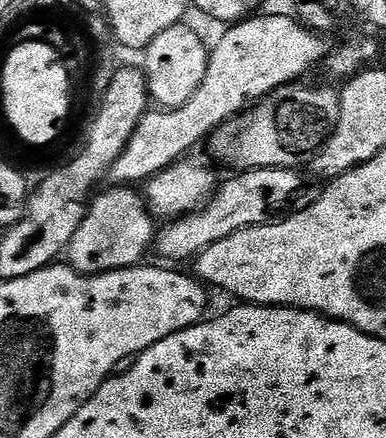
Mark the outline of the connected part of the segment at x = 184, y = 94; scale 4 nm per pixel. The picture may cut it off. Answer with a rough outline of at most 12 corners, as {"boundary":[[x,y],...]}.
{"boundary":[[182,22],[143,50],[149,98],[183,106],[210,49]]}

